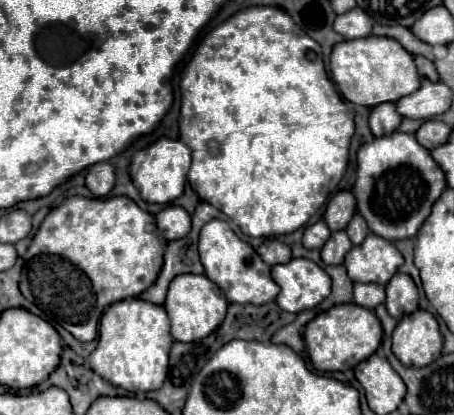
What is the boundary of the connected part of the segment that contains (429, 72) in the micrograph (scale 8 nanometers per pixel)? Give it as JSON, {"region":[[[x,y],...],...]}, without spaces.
{"region":[[[420,55],[414,57],[414,59],[416,59],[416,67],[418,67],[418,71],[420,71],[422,77],[426,77],[430,81],[438,81],[438,71],[436,71],[436,67],[434,67],[434,63],[430,59],[420,57]]]}

